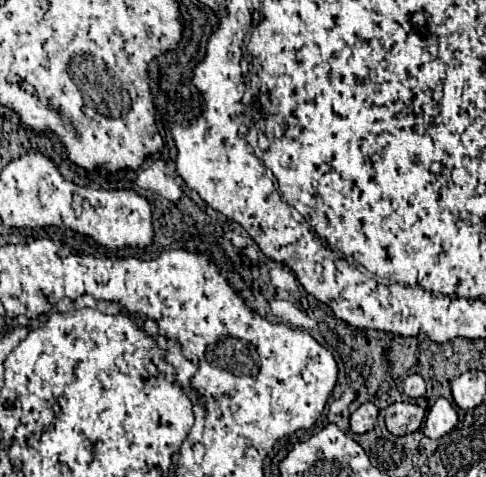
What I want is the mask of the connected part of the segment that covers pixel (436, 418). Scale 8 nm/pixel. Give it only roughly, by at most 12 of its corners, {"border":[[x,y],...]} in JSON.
{"border":[[438,398],[426,416],[424,434],[440,438],[458,424],[446,398]]}

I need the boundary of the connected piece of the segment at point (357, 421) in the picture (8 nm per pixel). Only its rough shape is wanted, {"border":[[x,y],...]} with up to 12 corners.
{"border":[[362,404],[350,418],[350,430],[364,434],[374,428],[378,408]]}

